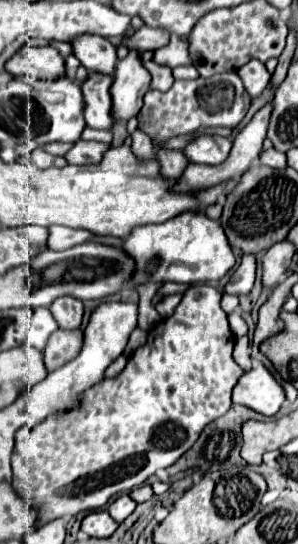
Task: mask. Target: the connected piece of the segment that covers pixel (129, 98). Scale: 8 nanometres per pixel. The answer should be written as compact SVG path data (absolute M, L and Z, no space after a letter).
M130 50L128 56L116 64L112 84L112 116L116 120L130 120L140 112L142 98L150 90L150 80L138 50Z

